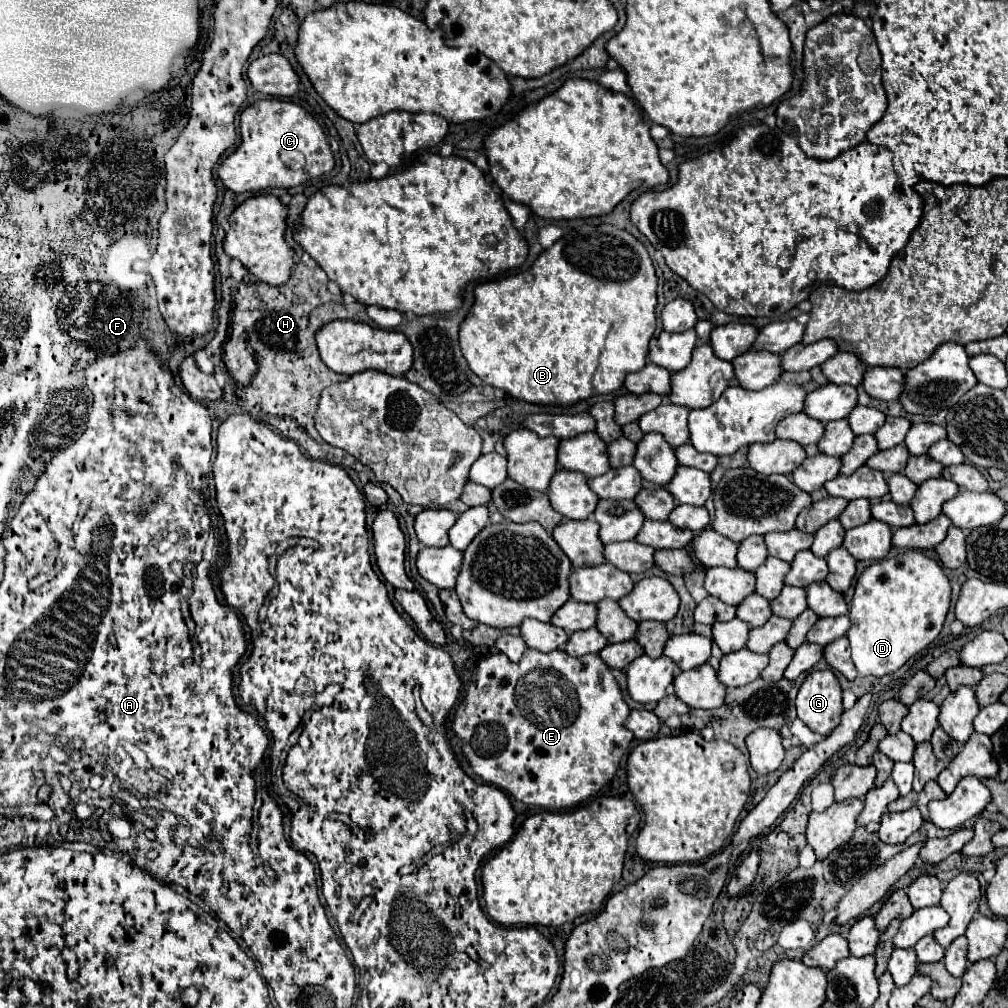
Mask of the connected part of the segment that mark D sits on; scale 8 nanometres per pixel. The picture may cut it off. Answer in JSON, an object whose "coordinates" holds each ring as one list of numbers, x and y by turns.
{"coordinates":[[906,550,868,566,856,582,848,612,852,620,848,640,858,674,878,678,892,674,914,654,930,646,944,626,950,598,952,586,942,566,920,550]]}

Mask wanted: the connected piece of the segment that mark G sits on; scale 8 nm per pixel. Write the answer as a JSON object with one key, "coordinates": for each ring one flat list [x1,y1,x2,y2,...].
{"coordinates":[[832,670,810,672,796,696,798,718,816,734,828,736,842,716,842,690]]}

